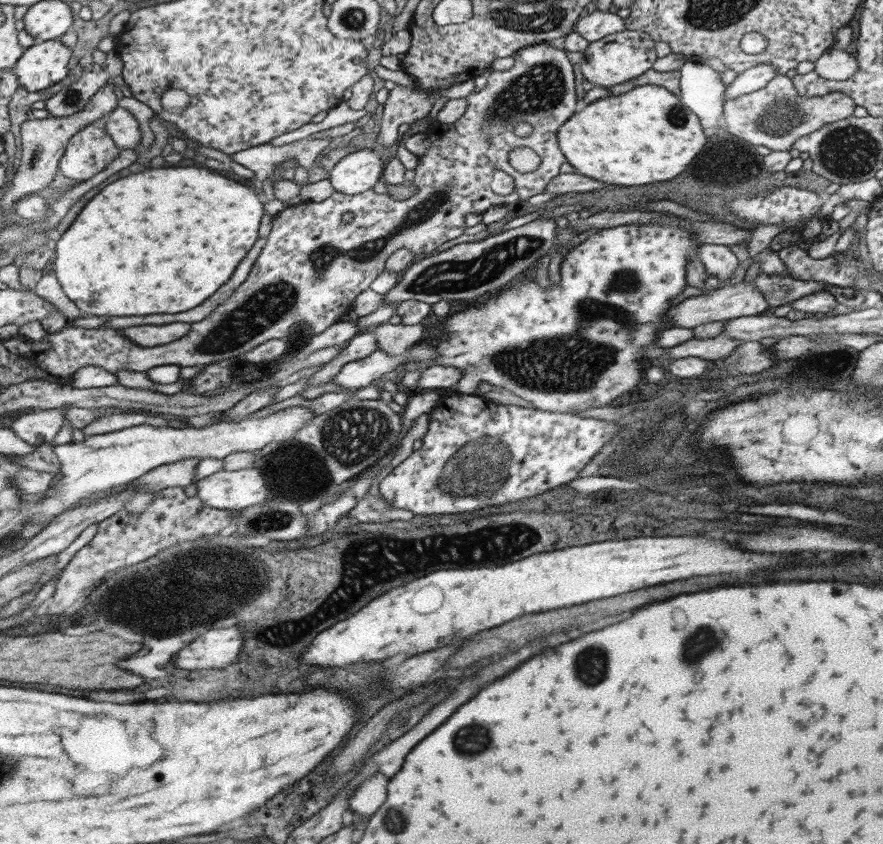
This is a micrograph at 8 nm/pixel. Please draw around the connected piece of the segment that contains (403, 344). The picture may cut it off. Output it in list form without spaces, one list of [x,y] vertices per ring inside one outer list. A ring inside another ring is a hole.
[[[427,322],[413,326],[384,323],[370,331],[376,340],[377,350],[389,356],[397,356],[426,337],[425,326],[427,326]]]

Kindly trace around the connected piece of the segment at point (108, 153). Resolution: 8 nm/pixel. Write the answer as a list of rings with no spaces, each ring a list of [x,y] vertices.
[[[107,114],[82,126],[71,136],[64,148],[64,154],[58,160],[57,174],[65,176],[65,178],[72,178],[77,182],[84,181],[106,168],[107,164],[117,158],[119,149],[114,145],[112,138],[105,130],[106,121]]]

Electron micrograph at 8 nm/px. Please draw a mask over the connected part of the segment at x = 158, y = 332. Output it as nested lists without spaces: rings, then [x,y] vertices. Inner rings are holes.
[[[173,322],[173,324],[163,324],[163,326],[131,326],[120,330],[120,335],[127,337],[136,345],[152,347],[167,344],[183,337],[189,328],[190,324],[183,322]]]

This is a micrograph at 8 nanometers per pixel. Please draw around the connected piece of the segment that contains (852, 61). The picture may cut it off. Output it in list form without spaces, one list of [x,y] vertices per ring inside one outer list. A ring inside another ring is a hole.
[[[829,48],[814,62],[814,73],[825,80],[847,80],[855,74],[856,58],[844,50]]]

